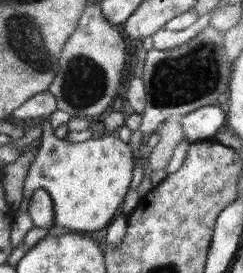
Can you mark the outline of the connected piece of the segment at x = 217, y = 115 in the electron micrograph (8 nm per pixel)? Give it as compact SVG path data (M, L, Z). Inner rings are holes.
M220 105L201 106L192 112L178 117L179 123L182 125L183 133L191 144L196 141L211 140L212 137L219 131L225 128L226 110Z

